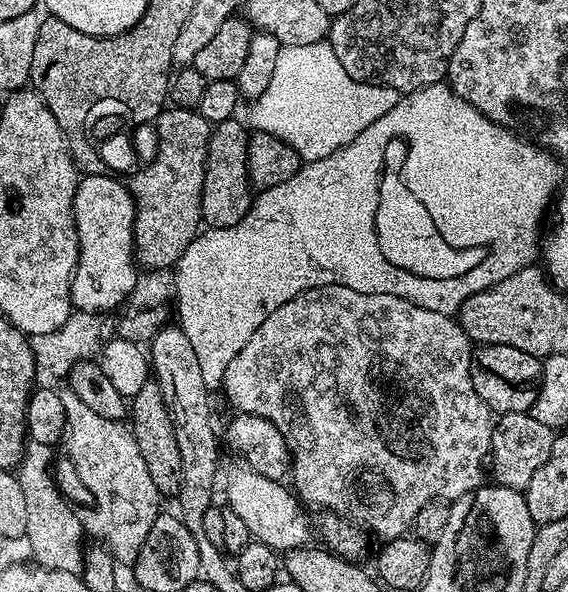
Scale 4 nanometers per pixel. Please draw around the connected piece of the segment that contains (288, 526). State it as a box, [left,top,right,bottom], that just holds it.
[225,466,311,554]

